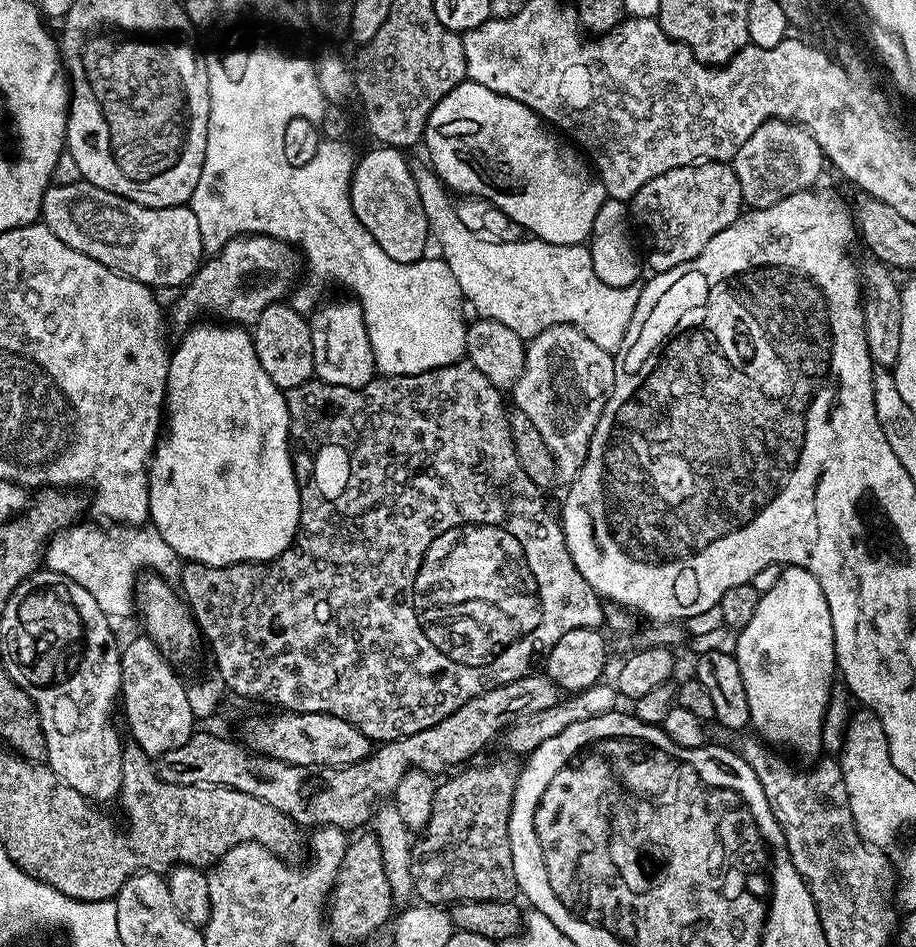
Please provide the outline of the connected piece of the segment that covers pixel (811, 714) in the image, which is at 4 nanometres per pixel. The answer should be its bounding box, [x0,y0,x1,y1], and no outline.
[734,567,838,757]

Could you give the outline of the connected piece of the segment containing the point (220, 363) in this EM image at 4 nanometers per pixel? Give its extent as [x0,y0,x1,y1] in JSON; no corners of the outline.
[148,322,300,568]

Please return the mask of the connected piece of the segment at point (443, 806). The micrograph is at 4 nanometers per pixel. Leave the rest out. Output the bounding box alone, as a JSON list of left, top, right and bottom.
[413,754,521,906]

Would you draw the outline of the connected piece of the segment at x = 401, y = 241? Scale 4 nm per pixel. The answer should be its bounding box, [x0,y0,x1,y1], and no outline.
[351,146,430,264]

